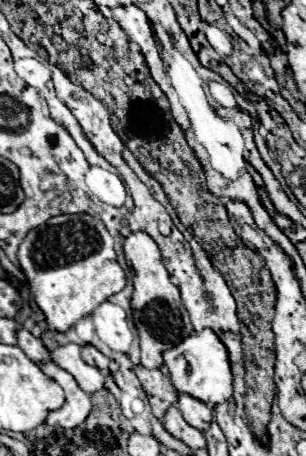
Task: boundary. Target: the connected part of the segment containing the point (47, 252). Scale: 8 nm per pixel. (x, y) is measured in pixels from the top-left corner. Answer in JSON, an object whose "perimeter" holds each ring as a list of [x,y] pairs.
{"perimeter":[[[61,214],[47,224],[31,230],[19,246],[17,260],[27,276],[29,292],[37,308],[45,314],[47,328],[53,332],[71,330],[81,318],[89,316],[101,302],[125,288],[127,278],[115,260],[113,238],[101,220],[89,214]]]}

